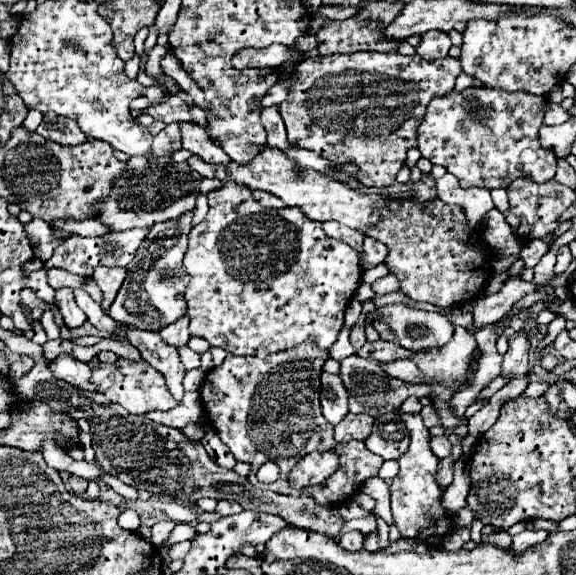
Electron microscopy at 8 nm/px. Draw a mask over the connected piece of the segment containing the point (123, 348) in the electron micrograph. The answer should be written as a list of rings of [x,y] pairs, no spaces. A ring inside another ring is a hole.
[[[106,340],[102,344],[104,344],[104,350],[112,350],[118,356],[124,356],[124,358],[130,358],[130,360],[140,358],[140,352],[134,346],[130,346],[130,344],[118,344],[114,340]]]

